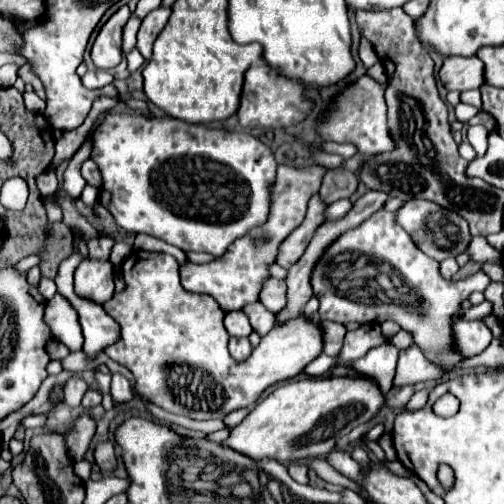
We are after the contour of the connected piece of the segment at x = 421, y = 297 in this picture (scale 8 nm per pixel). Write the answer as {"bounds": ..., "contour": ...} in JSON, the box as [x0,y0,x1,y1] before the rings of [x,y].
{"bounds":[311,210,491,360],"contour":[[[379,210],[357,228],[343,232],[325,248],[311,272],[311,288],[321,302],[321,320],[341,324],[381,324],[395,320],[403,330],[413,334],[429,360],[435,352],[443,352],[441,348],[451,344],[449,318],[459,310],[461,300],[469,298],[475,290],[483,292],[489,284],[491,278],[483,270],[457,282],[443,280],[439,262],[423,254],[411,236],[395,222],[395,214],[387,210]]]}

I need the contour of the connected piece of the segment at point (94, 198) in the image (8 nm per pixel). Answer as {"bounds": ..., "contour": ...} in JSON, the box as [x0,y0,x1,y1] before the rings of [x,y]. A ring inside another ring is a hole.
{"bounds":[81,184,99,210],"contour":[[[87,184],[87,186],[85,186],[85,190],[83,190],[83,194],[81,194],[81,200],[83,200],[83,204],[85,204],[87,208],[95,210],[95,204],[99,202],[99,190]]]}

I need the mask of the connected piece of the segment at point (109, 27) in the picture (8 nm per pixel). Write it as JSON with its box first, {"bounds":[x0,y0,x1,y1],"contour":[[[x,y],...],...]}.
{"bounds":[91,6,131,70],"contour":[[[121,6],[101,26],[101,30],[99,30],[97,38],[95,38],[95,44],[91,48],[91,58],[93,58],[97,68],[109,70],[109,68],[115,68],[121,62],[121,58],[123,58],[123,52],[121,52],[121,30],[127,24],[129,16],[131,16],[129,6]]]}

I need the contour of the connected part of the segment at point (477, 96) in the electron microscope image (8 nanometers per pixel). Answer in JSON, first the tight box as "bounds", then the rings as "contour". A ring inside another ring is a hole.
{"bounds":[461,90,483,110],"contour":[[[479,90],[461,92],[461,102],[463,102],[463,104],[471,104],[471,106],[475,106],[477,110],[481,110],[481,106],[483,106],[483,102],[481,102],[481,92],[479,92]]]}

